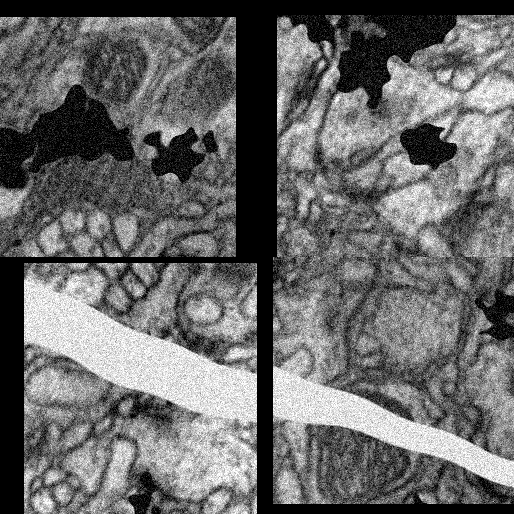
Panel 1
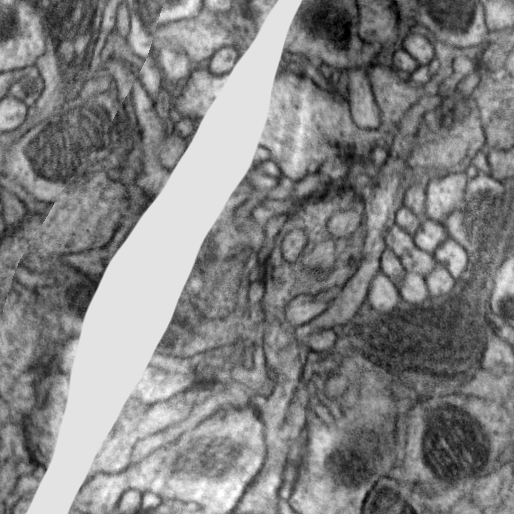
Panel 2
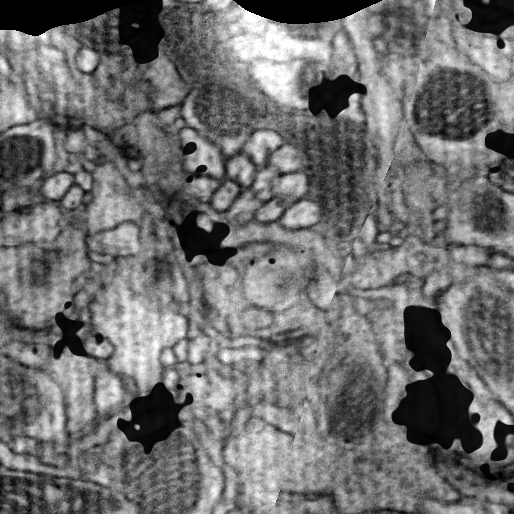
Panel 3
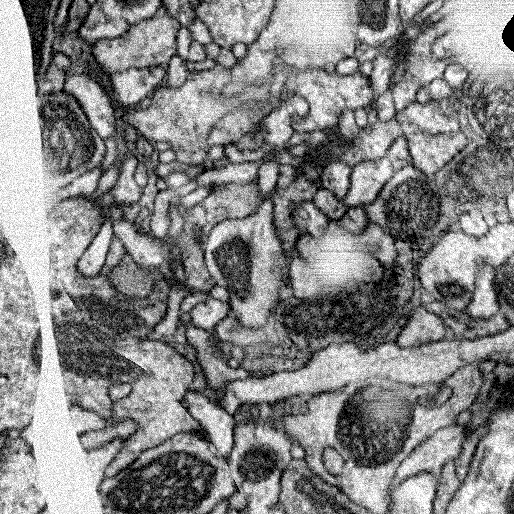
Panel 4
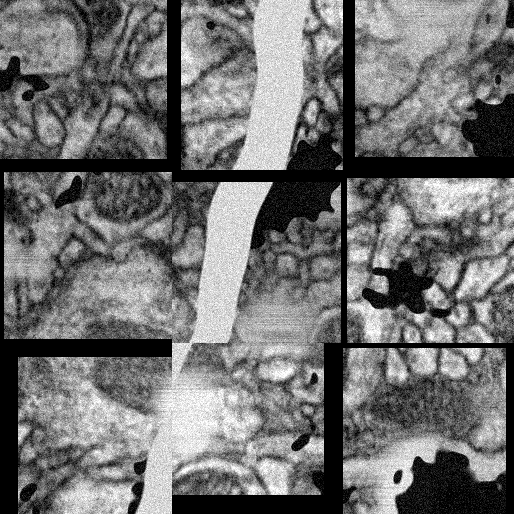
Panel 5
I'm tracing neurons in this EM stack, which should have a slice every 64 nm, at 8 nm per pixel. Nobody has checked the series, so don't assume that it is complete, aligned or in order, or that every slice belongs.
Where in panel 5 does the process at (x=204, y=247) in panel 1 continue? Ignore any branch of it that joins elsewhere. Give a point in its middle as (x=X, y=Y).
(x=277, y=371)

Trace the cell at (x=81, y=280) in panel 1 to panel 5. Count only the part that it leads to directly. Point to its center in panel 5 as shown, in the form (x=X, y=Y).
(x=479, y=275)

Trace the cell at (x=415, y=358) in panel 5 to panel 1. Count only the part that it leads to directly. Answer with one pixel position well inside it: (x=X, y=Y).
(x=98, y=221)

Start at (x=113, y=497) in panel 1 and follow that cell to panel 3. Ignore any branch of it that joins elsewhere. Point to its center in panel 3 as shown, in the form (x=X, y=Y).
(x=124, y=240)

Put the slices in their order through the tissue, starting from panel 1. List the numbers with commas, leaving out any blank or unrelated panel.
1, 2, 3, 4, 5

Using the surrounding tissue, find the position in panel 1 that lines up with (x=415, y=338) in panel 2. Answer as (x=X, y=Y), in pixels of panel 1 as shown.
(x=112, y=180)

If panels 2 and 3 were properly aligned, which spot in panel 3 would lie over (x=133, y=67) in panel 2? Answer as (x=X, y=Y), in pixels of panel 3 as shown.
(x=76, y=430)

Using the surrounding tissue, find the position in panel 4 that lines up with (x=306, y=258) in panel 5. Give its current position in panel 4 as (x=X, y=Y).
(x=196, y=176)

